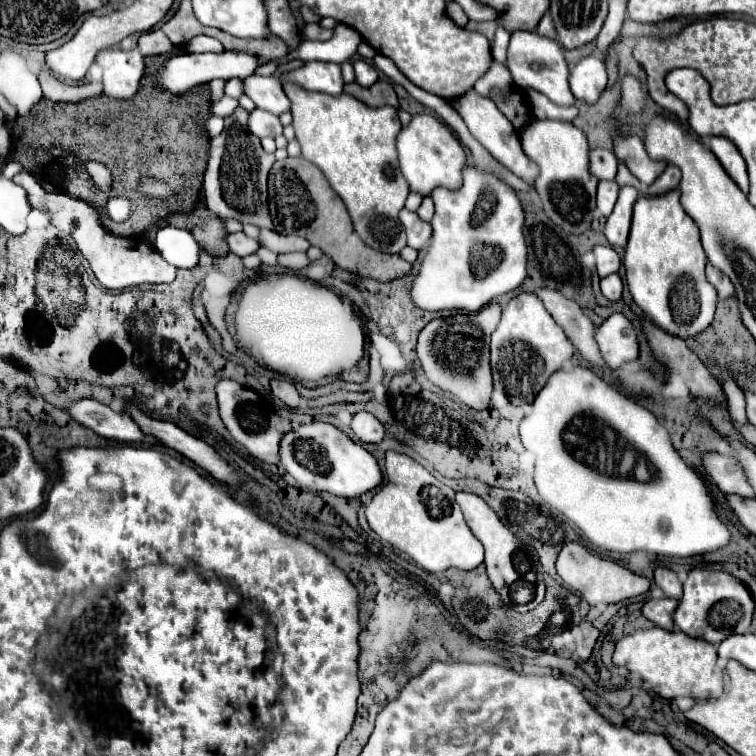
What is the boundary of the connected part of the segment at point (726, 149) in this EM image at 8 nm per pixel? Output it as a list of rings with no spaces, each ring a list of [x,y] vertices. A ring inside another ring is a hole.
[[[713,136],[709,140],[709,148],[711,152],[717,156],[717,160],[721,162],[721,166],[725,168],[725,172],[733,178],[733,182],[747,194],[749,192],[749,178],[747,178],[747,166],[745,160],[741,156],[741,152],[737,150],[737,146],[723,136]]]

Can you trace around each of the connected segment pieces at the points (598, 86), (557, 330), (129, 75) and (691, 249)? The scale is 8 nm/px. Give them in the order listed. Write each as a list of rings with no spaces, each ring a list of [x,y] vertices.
[[[591,54],[583,58],[569,76],[571,92],[577,100],[595,104],[607,86],[607,70],[603,58]]]
[[[521,292],[519,296],[511,298],[509,304],[503,308],[501,322],[491,336],[491,368],[493,368],[495,388],[503,390],[513,404],[531,404],[535,400],[535,396],[539,394],[539,390],[547,384],[547,380],[563,366],[563,362],[571,360],[573,352],[575,352],[573,344],[565,336],[563,328],[545,310],[543,302],[535,294]]]
[[[105,48],[97,54],[97,64],[103,70],[103,94],[115,100],[131,98],[143,76],[143,56],[139,50],[121,50]]]
[[[681,190],[665,194],[641,194],[633,208],[633,224],[625,248],[625,276],[631,296],[653,322],[673,336],[685,338],[705,330],[715,314],[717,292],[705,278],[707,256],[699,240],[699,228],[681,206]]]

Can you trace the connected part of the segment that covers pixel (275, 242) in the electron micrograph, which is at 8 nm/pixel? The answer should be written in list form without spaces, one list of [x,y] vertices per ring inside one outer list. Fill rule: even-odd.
[[[261,230],[261,244],[277,254],[285,252],[307,252],[309,250],[309,240],[295,236],[295,234],[283,235],[273,230]]]

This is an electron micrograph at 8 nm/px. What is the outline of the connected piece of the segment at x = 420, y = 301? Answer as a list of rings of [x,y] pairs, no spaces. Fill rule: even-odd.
[[[473,162],[467,164],[463,186],[457,192],[437,188],[431,194],[435,202],[435,216],[431,220],[433,238],[415,276],[409,296],[421,310],[471,310],[477,312],[495,296],[515,290],[527,276],[527,246],[523,238],[525,214],[515,196],[515,190],[495,178],[481,174]],[[483,192],[491,192],[497,200],[495,210],[479,224],[473,226],[473,210]]]

